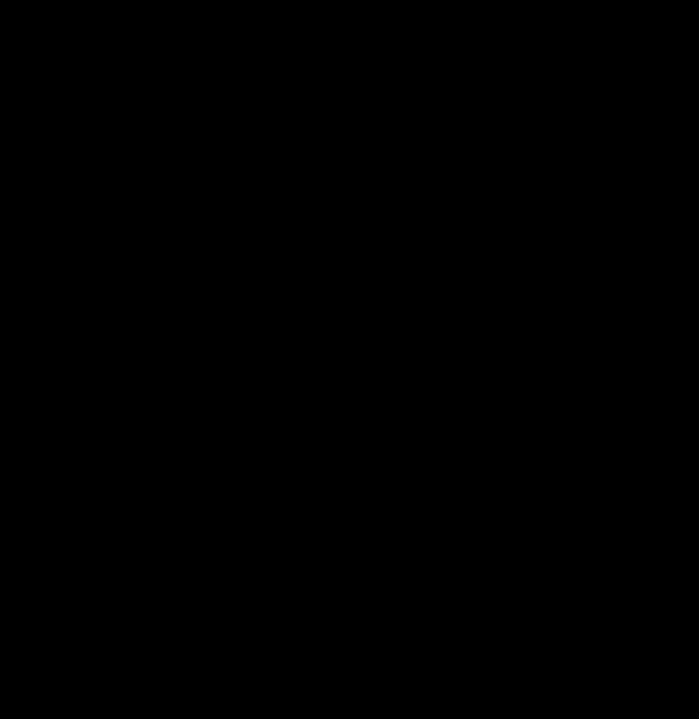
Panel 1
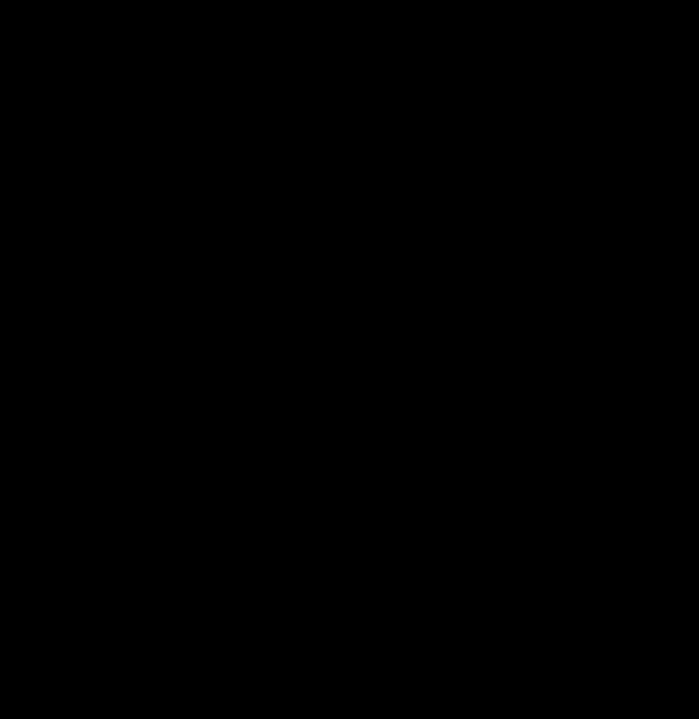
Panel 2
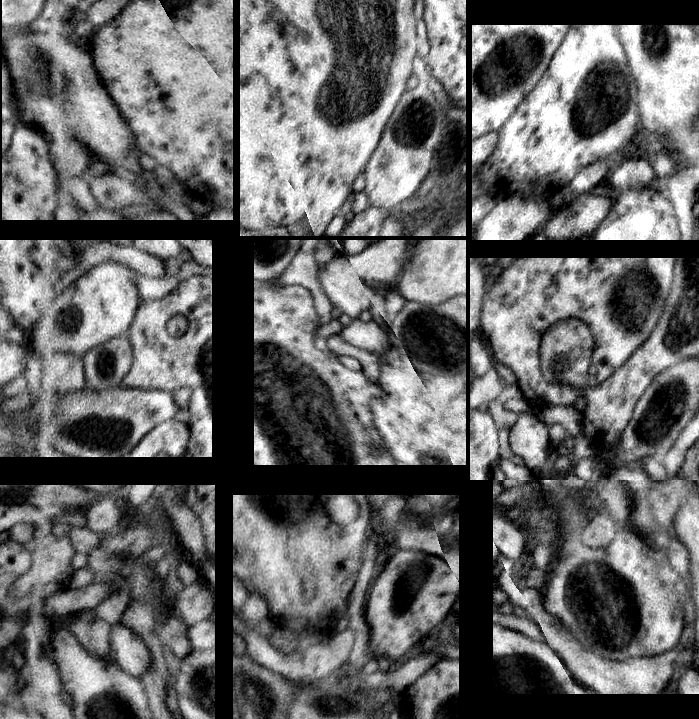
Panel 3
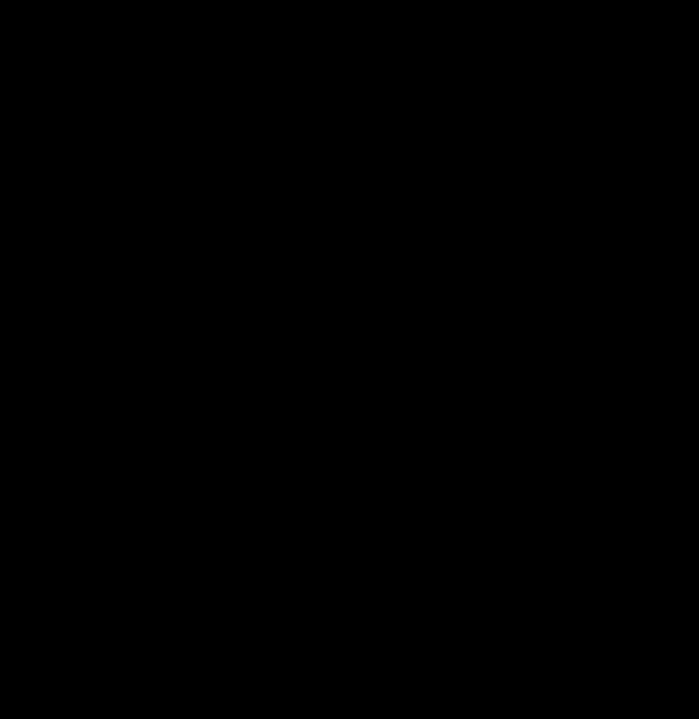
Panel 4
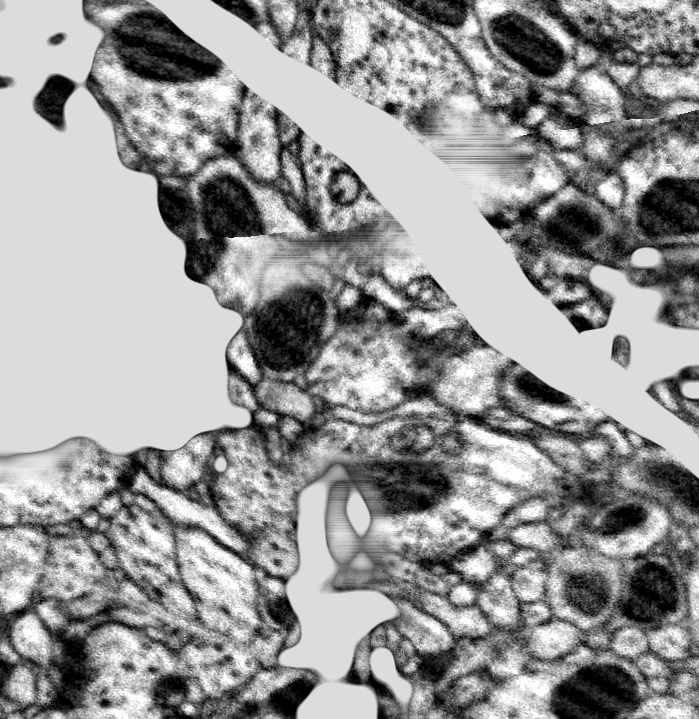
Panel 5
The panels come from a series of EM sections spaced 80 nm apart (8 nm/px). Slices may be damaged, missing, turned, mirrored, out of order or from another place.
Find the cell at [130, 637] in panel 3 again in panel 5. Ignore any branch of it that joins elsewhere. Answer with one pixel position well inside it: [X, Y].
[553, 639]

